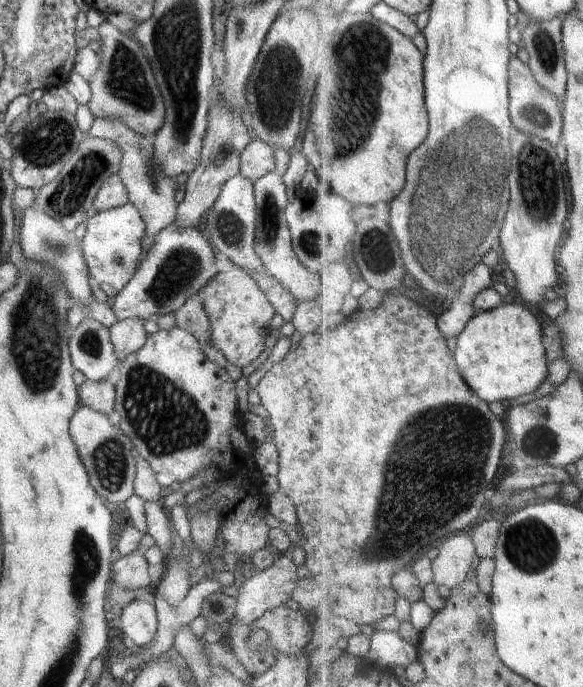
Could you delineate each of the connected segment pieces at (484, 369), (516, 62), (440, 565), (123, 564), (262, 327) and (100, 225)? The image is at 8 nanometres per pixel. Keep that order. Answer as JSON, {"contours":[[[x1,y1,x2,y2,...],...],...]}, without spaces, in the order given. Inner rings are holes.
{"contours":[[[504,304,491,311,478,312,457,340,455,357,460,370,485,401,520,400,526,394,534,394,549,380,544,328,534,311,522,304]],[[518,54,512,55,509,62,509,77,511,84,511,117,515,128,521,131,548,138,552,144,562,142,564,130,564,101,561,101,553,92,544,88,536,78,530,64,526,64]],[[466,533,450,536,440,544,440,552,433,560,435,582,453,589,462,586,473,571,478,548,474,537]],[[139,550,125,557,118,557,111,564,111,581,124,590,136,590,150,584,148,563]],[[233,266,228,272,216,273,200,290,200,298,211,324,212,344,232,366,242,369,265,356,264,344,271,332,270,320,275,308,246,271]],[[130,202,113,209,93,212,84,223,87,229,84,238,80,240,80,247,86,266,92,281,111,301,130,282,139,266,147,224,136,205]]]}

